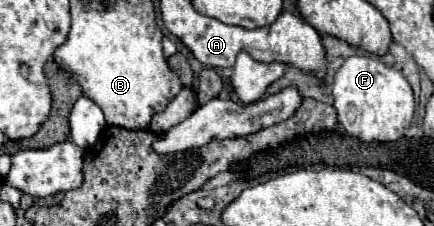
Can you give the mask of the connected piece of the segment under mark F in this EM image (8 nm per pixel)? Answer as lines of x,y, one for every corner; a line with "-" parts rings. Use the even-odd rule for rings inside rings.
349,56
333,80
333,106
349,136
363,142
395,142
403,136
415,114
413,90
393,66
373,56

